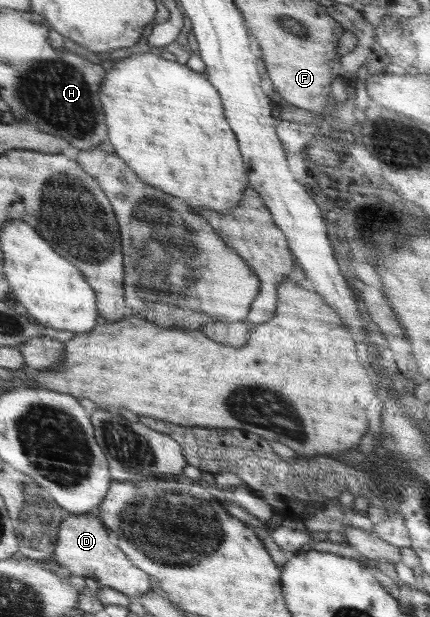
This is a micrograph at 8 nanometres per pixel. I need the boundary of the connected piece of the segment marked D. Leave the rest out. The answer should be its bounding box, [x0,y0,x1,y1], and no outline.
[51,515,151,601]

